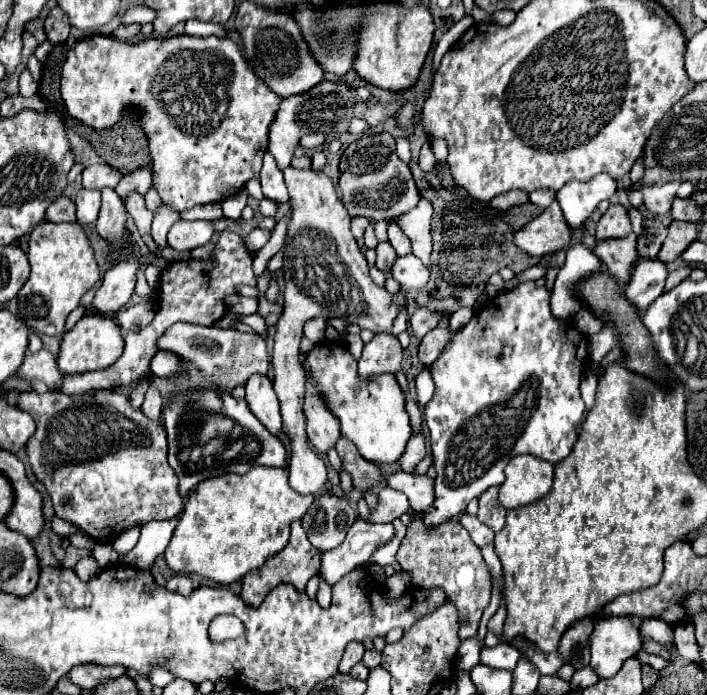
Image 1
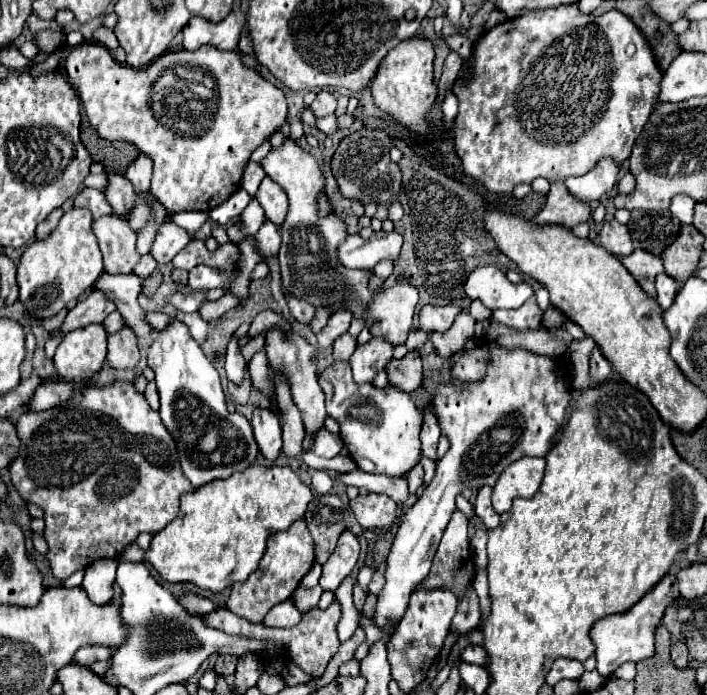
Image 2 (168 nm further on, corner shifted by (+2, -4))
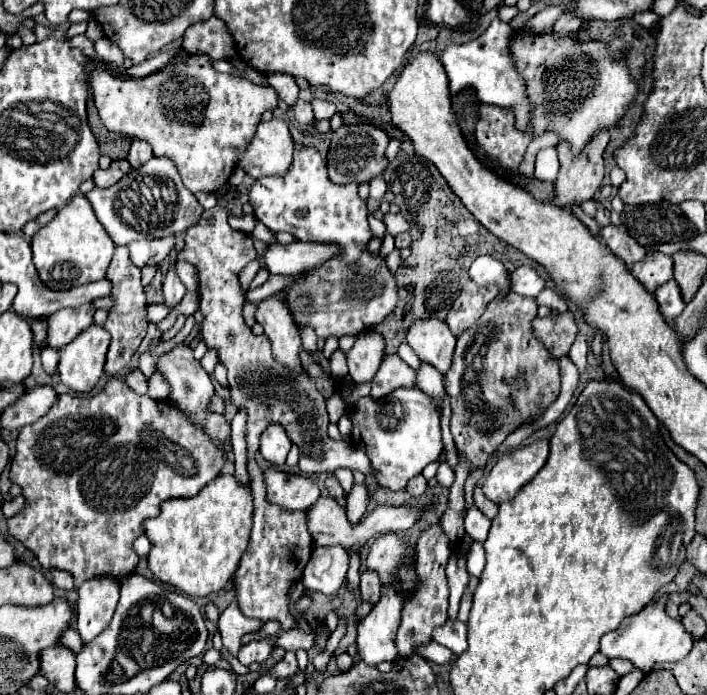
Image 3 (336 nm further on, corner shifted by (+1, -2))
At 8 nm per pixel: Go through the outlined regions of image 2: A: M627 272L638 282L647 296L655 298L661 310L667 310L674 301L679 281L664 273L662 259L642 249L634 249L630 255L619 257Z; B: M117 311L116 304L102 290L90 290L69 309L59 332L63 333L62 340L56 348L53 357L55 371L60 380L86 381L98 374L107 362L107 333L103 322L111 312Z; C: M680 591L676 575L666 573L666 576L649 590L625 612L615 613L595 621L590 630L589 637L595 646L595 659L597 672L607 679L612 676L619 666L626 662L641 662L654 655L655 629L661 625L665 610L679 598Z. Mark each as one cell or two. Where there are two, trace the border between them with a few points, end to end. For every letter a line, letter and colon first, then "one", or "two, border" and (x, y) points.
A: two, border (663, 273), (660, 272), (654, 278), (655, 298)
B: two, border (102, 324), (89, 323), (63, 334)
C: one

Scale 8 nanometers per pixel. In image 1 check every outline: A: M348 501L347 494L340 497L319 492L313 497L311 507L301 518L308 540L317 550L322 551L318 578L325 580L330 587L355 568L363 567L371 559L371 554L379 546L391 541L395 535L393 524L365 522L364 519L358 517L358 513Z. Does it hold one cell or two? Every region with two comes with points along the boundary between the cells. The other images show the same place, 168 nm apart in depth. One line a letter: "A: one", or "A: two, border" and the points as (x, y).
A: two, border (357, 516), (341, 542), (336, 547), (322, 553)

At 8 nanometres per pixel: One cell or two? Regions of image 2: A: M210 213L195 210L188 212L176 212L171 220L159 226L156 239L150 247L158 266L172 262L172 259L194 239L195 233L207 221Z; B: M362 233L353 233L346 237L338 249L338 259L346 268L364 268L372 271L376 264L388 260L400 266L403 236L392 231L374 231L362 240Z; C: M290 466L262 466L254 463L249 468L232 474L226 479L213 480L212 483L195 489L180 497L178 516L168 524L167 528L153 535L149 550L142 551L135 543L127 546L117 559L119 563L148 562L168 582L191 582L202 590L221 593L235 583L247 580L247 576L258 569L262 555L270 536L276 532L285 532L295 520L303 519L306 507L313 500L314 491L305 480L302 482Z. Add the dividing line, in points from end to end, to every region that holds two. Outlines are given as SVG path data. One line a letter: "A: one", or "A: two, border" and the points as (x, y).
A: two, border (171, 220), (181, 226), (193, 238)
B: one
C: one

